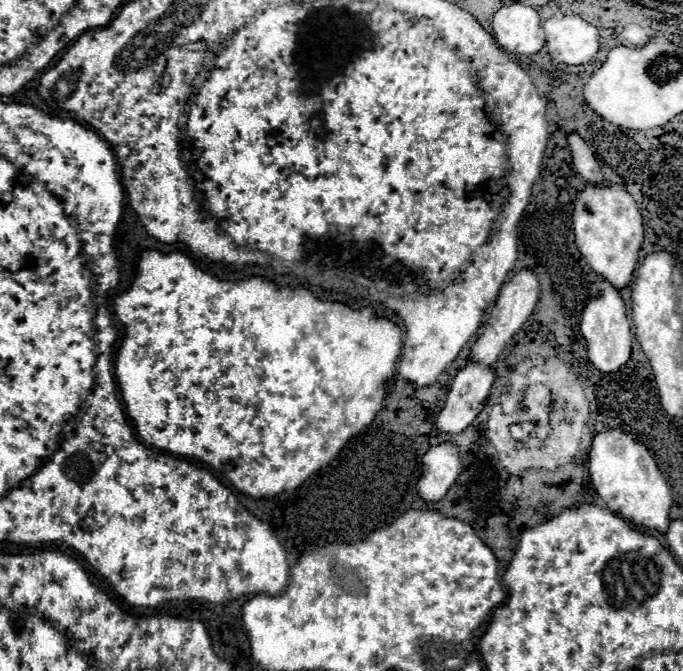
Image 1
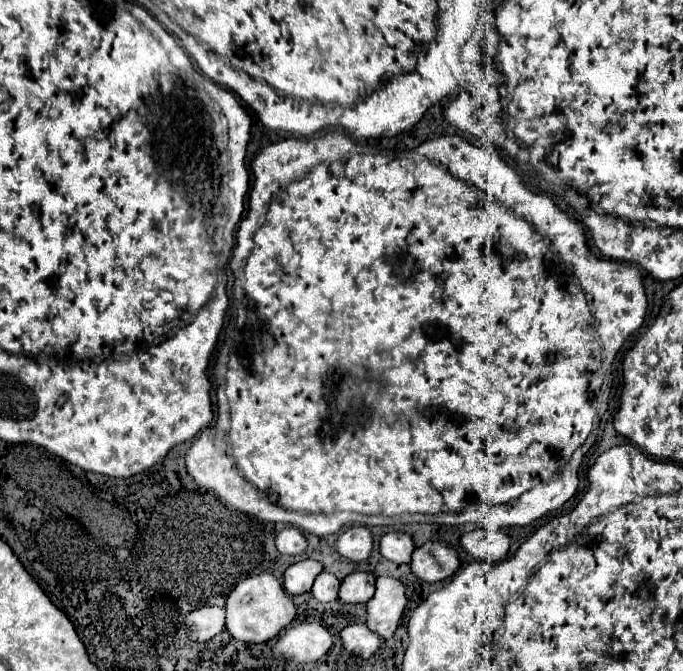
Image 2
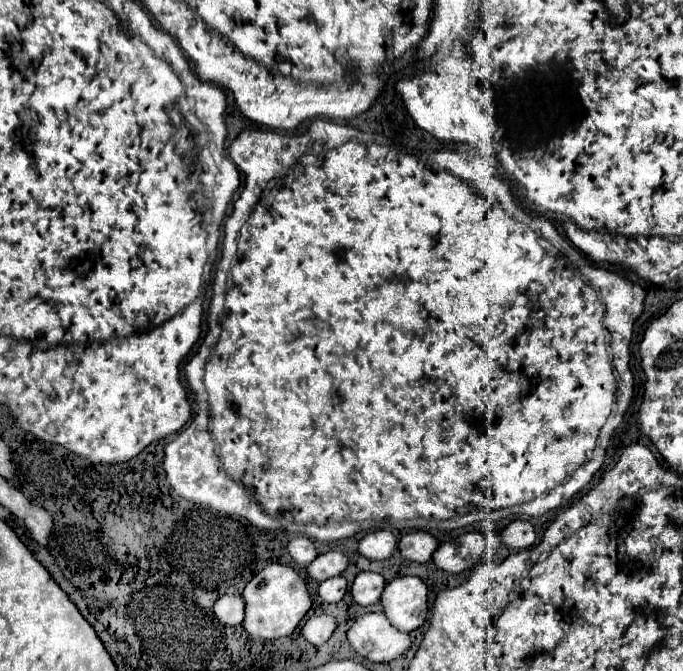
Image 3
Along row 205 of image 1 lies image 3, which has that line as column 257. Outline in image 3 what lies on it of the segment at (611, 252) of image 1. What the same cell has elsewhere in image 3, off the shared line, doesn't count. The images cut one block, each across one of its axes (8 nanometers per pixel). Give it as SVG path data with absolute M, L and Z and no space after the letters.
M268 564L264 570L260 570L246 584L242 596L246 600L246 618L242 626L248 634L260 636L264 640L290 636L304 618L304 614L312 608L312 598L308 594L304 578L284 564Z

